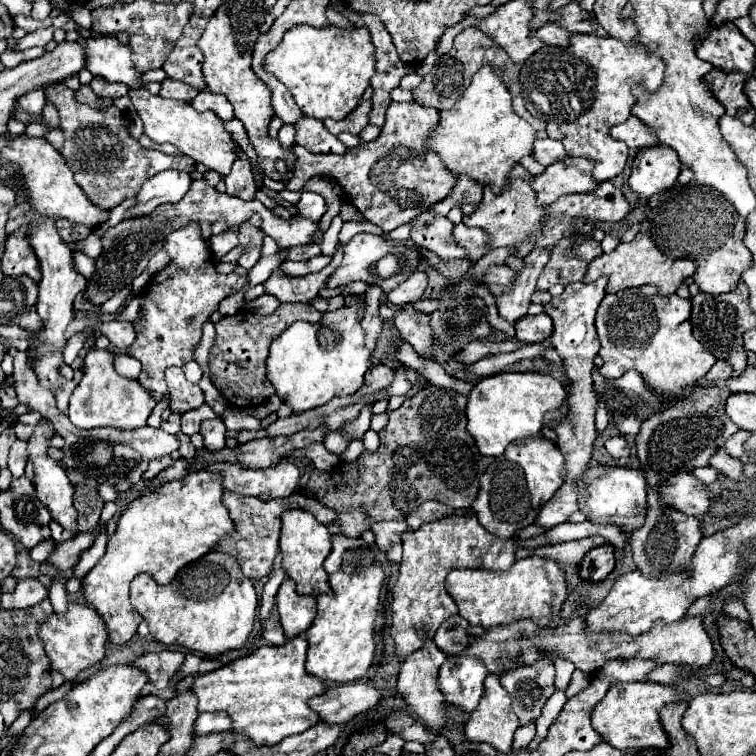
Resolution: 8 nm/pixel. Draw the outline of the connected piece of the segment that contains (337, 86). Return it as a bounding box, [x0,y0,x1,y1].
[262,24,376,120]

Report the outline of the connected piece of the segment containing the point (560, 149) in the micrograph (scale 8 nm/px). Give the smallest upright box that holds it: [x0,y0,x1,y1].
[532,138,566,166]

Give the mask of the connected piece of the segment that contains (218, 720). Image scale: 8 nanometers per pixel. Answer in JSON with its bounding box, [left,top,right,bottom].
[194,712,234,736]

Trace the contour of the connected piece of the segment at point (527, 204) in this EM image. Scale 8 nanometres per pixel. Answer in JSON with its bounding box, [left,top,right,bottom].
[464,180,546,258]

